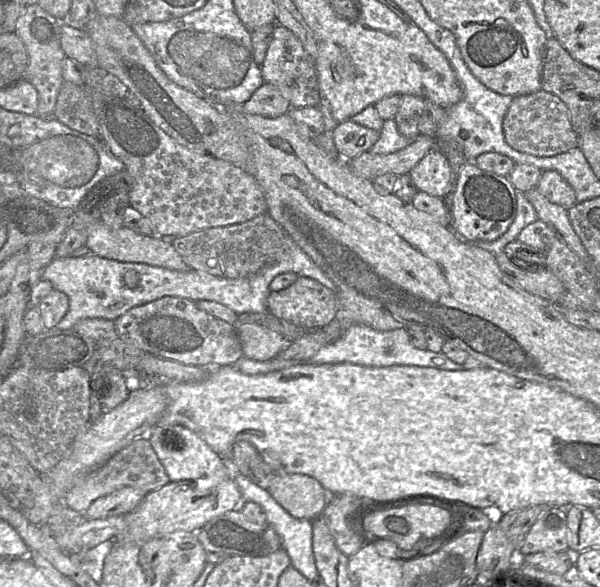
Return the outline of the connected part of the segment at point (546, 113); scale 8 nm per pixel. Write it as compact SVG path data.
M542 89L535 93L514 97L503 119L506 143L516 151L538 157L550 157L578 146L567 106L556 95Z

